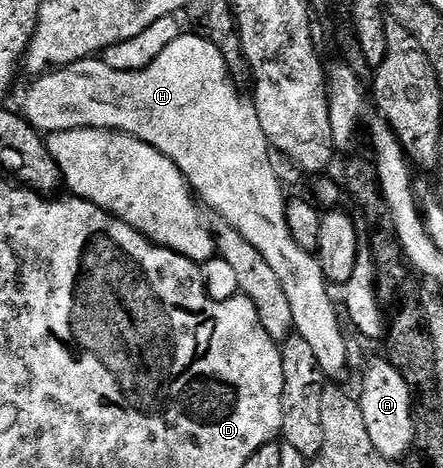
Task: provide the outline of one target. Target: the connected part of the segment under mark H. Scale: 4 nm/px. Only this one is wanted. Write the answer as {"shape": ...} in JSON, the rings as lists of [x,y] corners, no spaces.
{"shape":[[[182,34],[178,38],[174,38],[174,42],[170,42],[170,46],[166,46],[166,50],[162,50],[162,54],[158,54],[158,58],[154,58],[154,62],[150,62],[150,66],[146,66],[137,72],[123,72],[122,70],[114,70],[110,66],[104,64],[103,59],[89,58],[79,60],[77,64],[71,64],[65,68],[58,68],[44,75],[35,77],[31,81],[32,85],[28,88],[28,93],[24,96],[24,108],[22,107],[22,115],[24,119],[29,120],[36,129],[42,134],[51,134],[61,132],[62,130],[74,130],[75,128],[108,128],[112,132],[125,132],[134,138],[138,138],[142,142],[146,142],[150,146],[154,146],[154,150],[158,150],[162,154],[166,154],[174,162],[174,166],[178,166],[188,183],[192,185],[192,191],[205,205],[209,204],[214,208],[225,220],[224,222],[231,228],[238,230],[240,234],[256,250],[262,254],[262,258],[266,258],[266,262],[274,270],[274,275],[278,278],[278,282],[282,282],[282,290],[286,293],[286,298],[290,301],[290,314],[294,314],[294,322],[292,323],[295,335],[306,338],[307,344],[314,349],[314,355],[318,358],[318,362],[322,365],[325,377],[340,378],[344,371],[348,368],[348,340],[344,337],[344,332],[340,329],[340,316],[338,304],[332,301],[332,296],[328,293],[330,289],[329,281],[324,279],[324,271],[320,265],[319,259],[313,253],[307,252],[302,246],[294,240],[290,226],[287,225],[287,203],[286,188],[280,183],[275,176],[273,167],[270,166],[268,149],[270,147],[266,134],[262,130],[262,122],[258,122],[258,110],[255,103],[251,99],[248,100],[242,93],[236,89],[236,84],[232,81],[232,76],[228,73],[228,60],[225,49],[219,48],[214,42],[210,42],[204,36],[199,34]]]}

